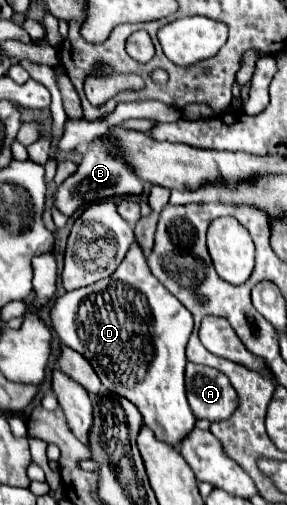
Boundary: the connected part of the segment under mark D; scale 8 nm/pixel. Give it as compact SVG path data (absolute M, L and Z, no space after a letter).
M132 244L122 264L112 274L112 280L100 280L98 284L78 288L58 296L50 308L50 322L60 340L80 352L96 370L106 390L128 398L142 414L144 424L152 428L156 438L178 446L178 442L194 428L194 414L188 406L184 392L184 366L186 366L186 342L192 334L192 314L184 308L154 276L148 272L146 254L140 244Z

